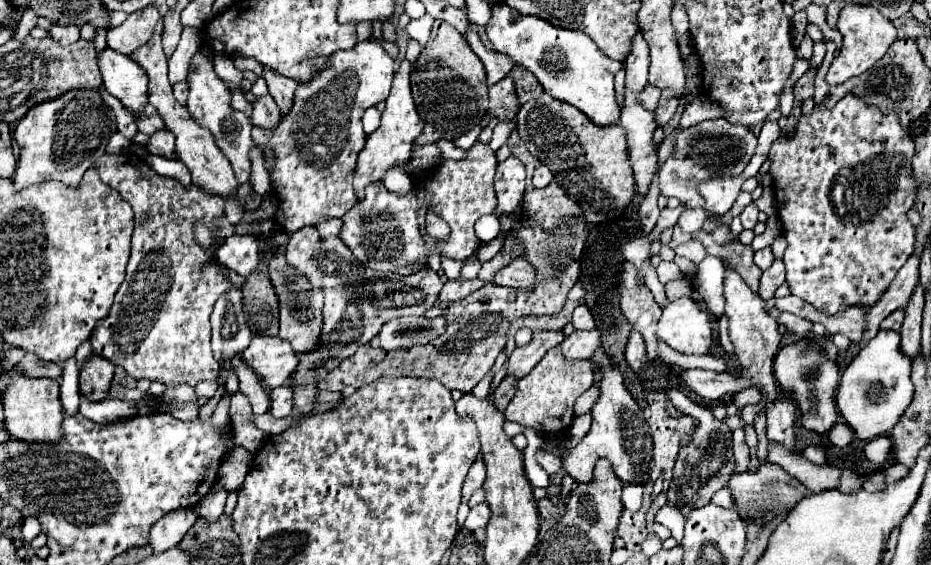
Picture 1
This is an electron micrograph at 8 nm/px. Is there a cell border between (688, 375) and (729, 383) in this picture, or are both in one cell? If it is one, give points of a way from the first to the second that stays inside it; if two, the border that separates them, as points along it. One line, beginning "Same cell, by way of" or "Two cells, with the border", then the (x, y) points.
Same cell, by way of (710, 388)

